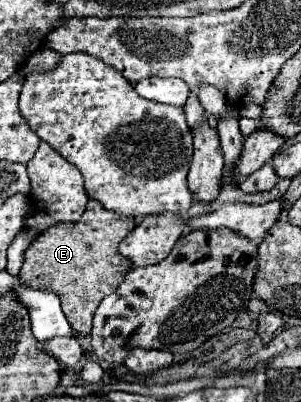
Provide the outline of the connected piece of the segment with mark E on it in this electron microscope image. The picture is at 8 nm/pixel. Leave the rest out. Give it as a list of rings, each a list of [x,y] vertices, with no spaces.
[[[89,200],[81,220],[71,224],[57,224],[39,234],[39,238],[25,252],[25,262],[19,278],[39,290],[55,292],[61,298],[63,312],[77,334],[91,334],[93,314],[99,302],[115,292],[131,268],[119,256],[119,242],[135,228],[135,222],[123,214],[105,210],[97,200]]]

